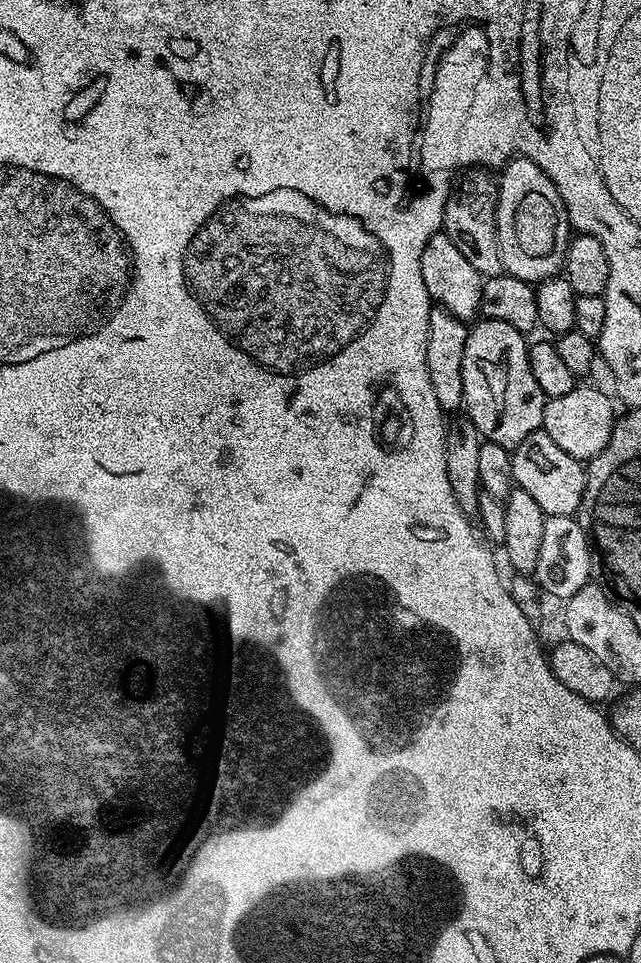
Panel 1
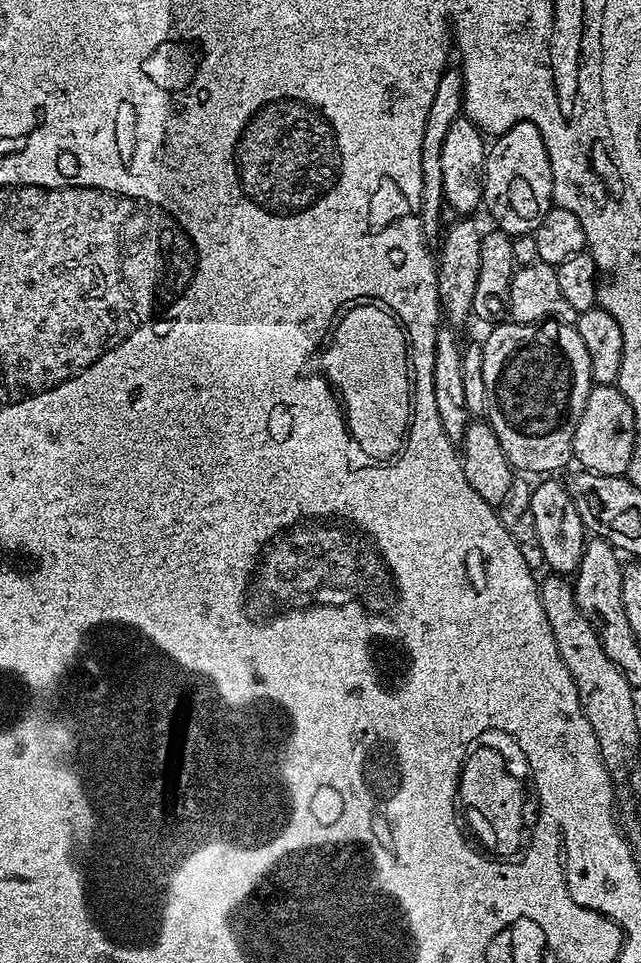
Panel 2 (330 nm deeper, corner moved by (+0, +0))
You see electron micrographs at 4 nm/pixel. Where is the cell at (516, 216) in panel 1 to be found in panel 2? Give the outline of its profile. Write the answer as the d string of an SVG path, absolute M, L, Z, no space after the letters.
M523 120L518 122L514 126L510 126L510 130L499 133L495 137L497 140L491 141L490 147L488 148L488 156L484 160L484 199L482 201L483 207L486 209L488 207L488 212L490 215L496 219L495 227L499 231L506 233L510 237L517 236L530 236L536 231L536 227L542 222L542 218L546 218L546 214L552 207L554 207L554 165L550 162L548 157L548 144L542 142L542 134L538 134L538 126L534 126L529 122L529 120Z

